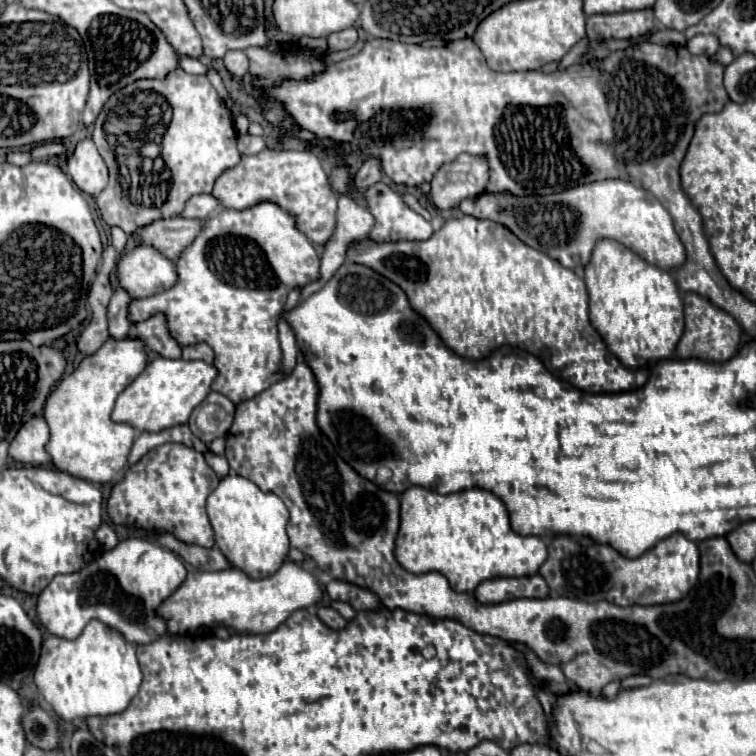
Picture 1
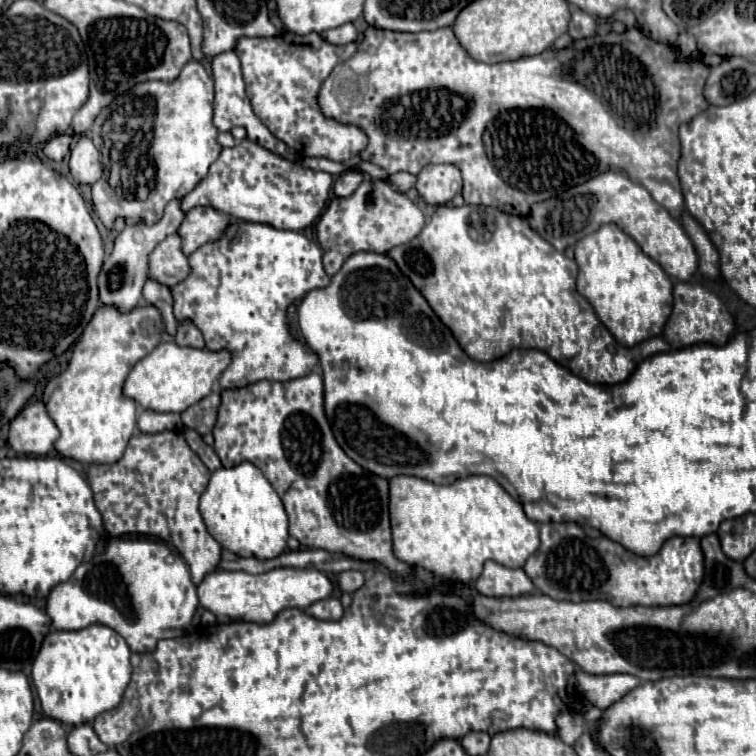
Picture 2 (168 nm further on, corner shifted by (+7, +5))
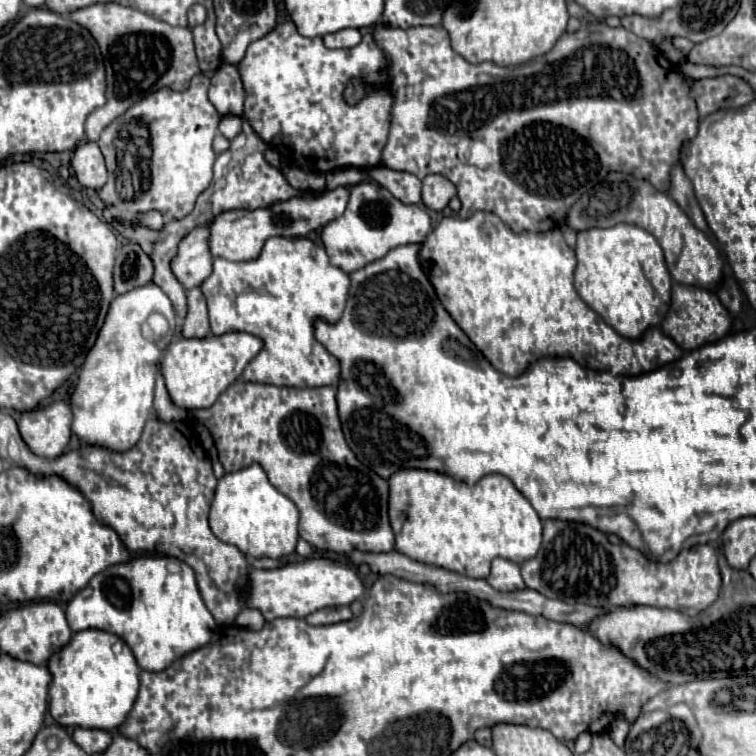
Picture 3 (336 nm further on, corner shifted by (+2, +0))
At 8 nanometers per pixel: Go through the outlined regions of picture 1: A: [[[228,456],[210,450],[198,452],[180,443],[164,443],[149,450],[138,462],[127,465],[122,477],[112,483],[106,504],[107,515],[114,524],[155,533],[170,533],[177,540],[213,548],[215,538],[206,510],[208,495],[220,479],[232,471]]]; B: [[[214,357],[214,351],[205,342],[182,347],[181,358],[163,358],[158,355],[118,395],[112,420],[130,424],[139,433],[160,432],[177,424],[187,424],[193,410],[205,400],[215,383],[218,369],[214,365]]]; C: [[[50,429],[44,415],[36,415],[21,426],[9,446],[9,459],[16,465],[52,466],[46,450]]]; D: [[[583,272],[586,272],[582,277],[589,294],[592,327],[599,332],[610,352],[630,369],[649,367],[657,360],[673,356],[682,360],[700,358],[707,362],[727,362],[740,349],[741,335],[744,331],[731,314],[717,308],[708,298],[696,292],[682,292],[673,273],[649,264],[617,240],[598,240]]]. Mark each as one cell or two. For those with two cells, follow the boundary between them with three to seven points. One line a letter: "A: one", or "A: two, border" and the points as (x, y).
A: two, border (203, 453), (206, 463), (219, 479)
B: two, border (181, 358), (198, 358), (213, 364)
C: one
D: two, border (682, 292), (684, 325), (675, 344), (674, 355)

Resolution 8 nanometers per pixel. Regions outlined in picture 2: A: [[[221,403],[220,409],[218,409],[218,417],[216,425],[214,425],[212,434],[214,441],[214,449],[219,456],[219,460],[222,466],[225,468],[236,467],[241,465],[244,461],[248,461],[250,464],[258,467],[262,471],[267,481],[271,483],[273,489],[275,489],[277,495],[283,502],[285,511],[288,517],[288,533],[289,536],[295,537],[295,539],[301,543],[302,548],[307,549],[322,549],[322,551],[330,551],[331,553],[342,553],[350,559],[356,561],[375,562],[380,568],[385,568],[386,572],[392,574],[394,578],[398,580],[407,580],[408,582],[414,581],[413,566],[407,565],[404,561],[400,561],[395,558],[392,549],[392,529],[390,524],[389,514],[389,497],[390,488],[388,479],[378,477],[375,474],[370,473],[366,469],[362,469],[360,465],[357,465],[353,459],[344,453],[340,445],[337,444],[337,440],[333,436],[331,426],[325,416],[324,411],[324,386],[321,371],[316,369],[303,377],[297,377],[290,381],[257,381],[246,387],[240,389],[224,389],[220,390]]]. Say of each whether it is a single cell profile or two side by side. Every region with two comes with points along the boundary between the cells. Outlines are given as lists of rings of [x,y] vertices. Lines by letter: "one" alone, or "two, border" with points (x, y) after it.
A: one

